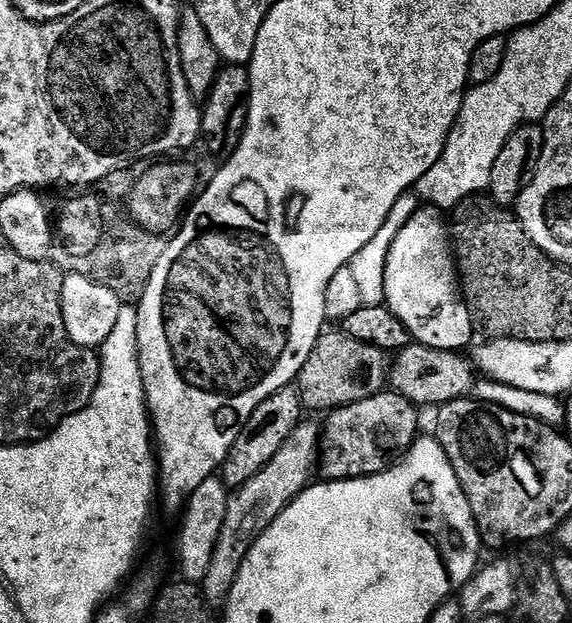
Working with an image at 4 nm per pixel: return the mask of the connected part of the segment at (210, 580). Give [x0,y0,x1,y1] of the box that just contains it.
[200,419,322,606]

